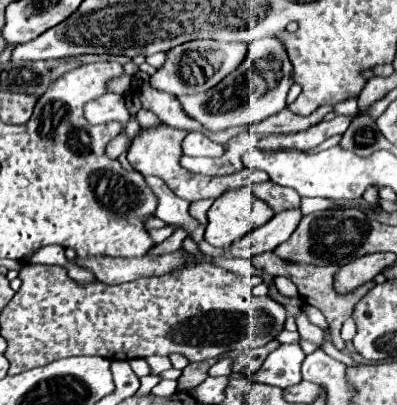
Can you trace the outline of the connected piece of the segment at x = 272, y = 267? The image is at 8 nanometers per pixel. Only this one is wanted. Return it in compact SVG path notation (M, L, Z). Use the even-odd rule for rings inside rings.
M260 253L260 255L256 255L256 257L252 257L252 265L256 267L256 269L260 269L260 271L264 271L264 273L268 273L268 275L272 275L272 277L278 277L278 275L284 275L284 277L288 277L288 279L292 279L294 281L294 285L298 287L298 293L300 293L300 297L302 297L302 301L306 303L306 305L312 305L312 307L316 307L316 309L320 309L322 311L322 315L326 317L326 321L330 323L330 331L332 331L332 343L334 343L334 347L336 349L340 349L340 351L344 351L344 341L340 339L340 327L342 327L342 323L352 315L352 311L354 311L354 305L376 285L374 281L370 281L368 285L362 285L360 289L356 289L354 293L350 293L348 297L340 297L340 295L336 295L336 293L332 293L332 281L334 281L334 271L338 271L338 265L324 265L324 267L318 267L318 265L304 265L304 263L294 263L294 261L284 261L284 259L280 259L278 255L274 255L274 253Z

